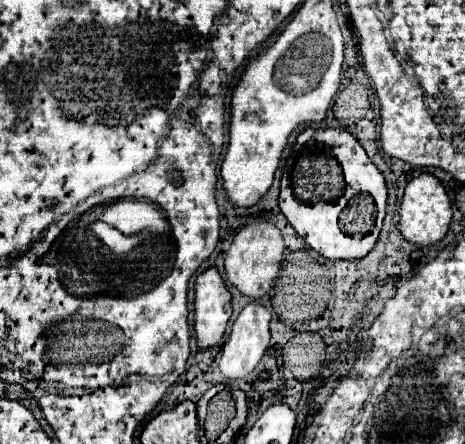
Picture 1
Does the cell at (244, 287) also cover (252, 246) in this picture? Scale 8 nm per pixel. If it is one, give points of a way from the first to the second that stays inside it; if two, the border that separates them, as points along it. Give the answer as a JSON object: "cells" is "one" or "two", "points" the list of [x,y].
{"cells":"one","points":[[248,267]]}

